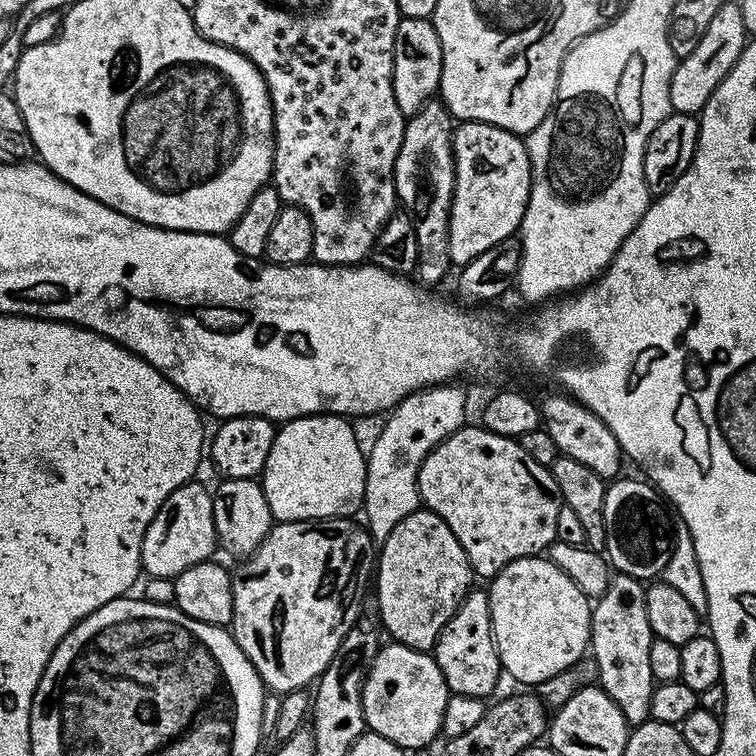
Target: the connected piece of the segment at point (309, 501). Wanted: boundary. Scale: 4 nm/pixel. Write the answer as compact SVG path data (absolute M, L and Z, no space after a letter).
M321 414L285 420L277 427L262 473L273 521L352 518L361 511L370 464L348 424L345 417Z

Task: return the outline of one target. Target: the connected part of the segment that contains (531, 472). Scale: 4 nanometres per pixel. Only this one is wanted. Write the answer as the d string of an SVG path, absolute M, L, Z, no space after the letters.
M482 426L475 427L459 428L425 456L416 487L420 489L423 507L441 516L446 526L454 530L454 538L458 538L462 550L466 550L473 573L477 577L491 578L518 558L547 553L549 546L557 541L558 510L562 501L552 469L534 462L534 458L522 450L519 439L494 434Z

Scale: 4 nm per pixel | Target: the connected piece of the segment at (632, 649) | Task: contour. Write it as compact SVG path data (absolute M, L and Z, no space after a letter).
M613 575L606 594L592 604L592 639L590 656L596 662L599 687L622 710L629 725L635 726L650 717L650 698L657 683L650 670L650 646L653 634L646 618L645 585L632 576Z

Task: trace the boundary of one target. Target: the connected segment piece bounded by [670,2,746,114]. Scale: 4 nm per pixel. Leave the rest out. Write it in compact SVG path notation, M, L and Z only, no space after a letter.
M726 2L718 14L706 26L706 34L702 34L702 42L694 46L694 54L683 57L677 63L674 74L670 78L670 102L673 112L690 112L699 114L710 102L710 94L730 74L734 62L742 54L746 43L746 33L742 26L742 10L739 3Z

